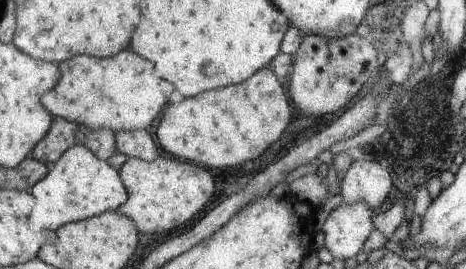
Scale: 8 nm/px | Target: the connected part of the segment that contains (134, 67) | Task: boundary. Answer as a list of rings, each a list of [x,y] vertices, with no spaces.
[[[122,51],[110,59],[96,59],[96,57],[86,57],[86,55],[76,55],[74,59],[68,59],[66,63],[62,63],[62,83],[58,83],[58,87],[46,91],[46,99],[42,99],[42,103],[46,103],[46,107],[50,107],[50,111],[54,111],[54,119],[64,118],[75,124],[81,124],[90,129],[108,128],[113,132],[120,129],[143,129],[150,128],[154,123],[154,119],[164,113],[162,109],[166,107],[170,93],[174,91],[174,85],[168,81],[162,81],[154,75],[154,63],[138,57],[132,51]]]

